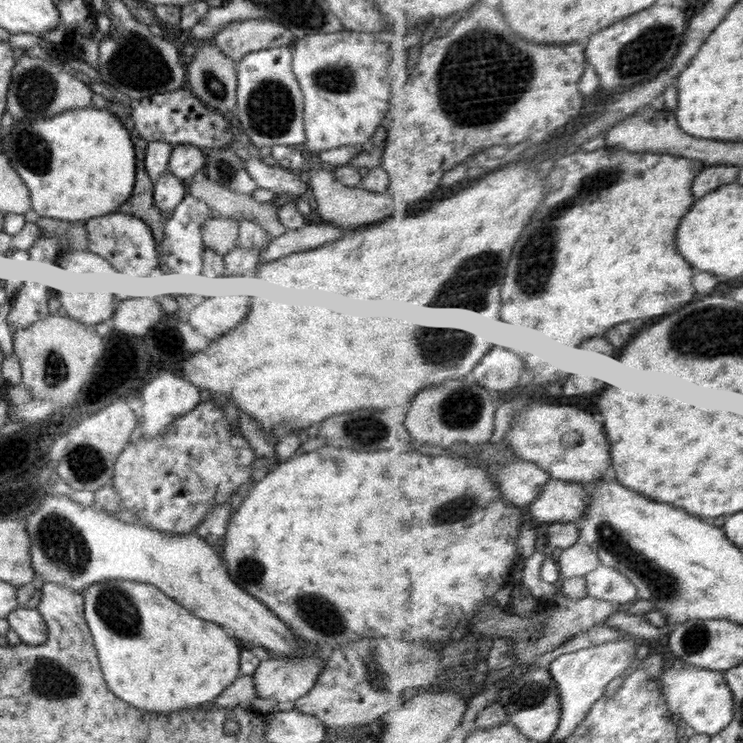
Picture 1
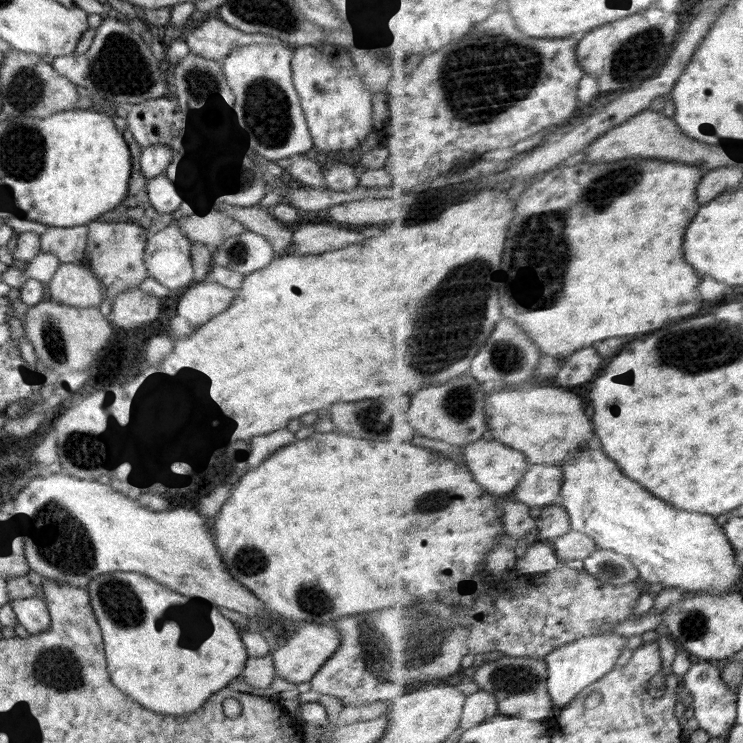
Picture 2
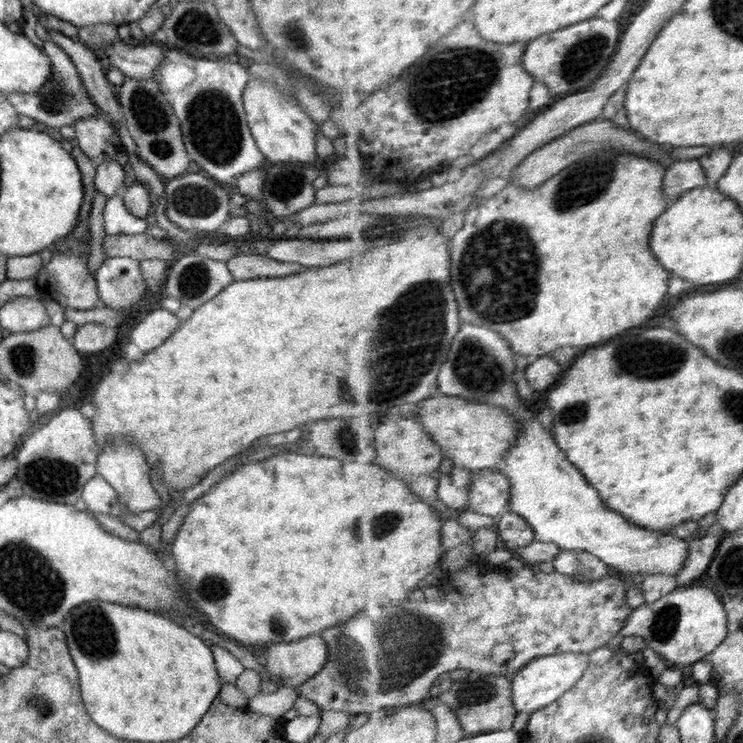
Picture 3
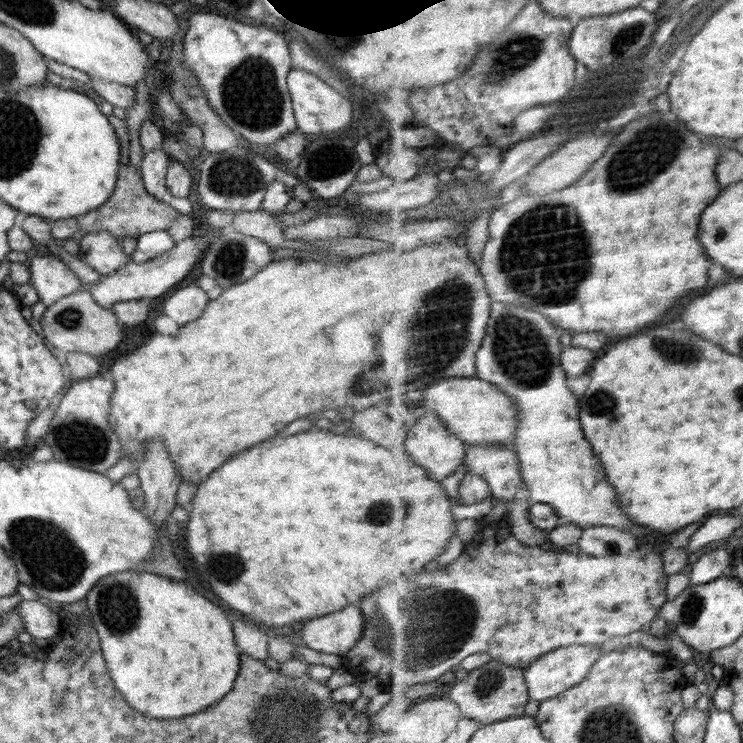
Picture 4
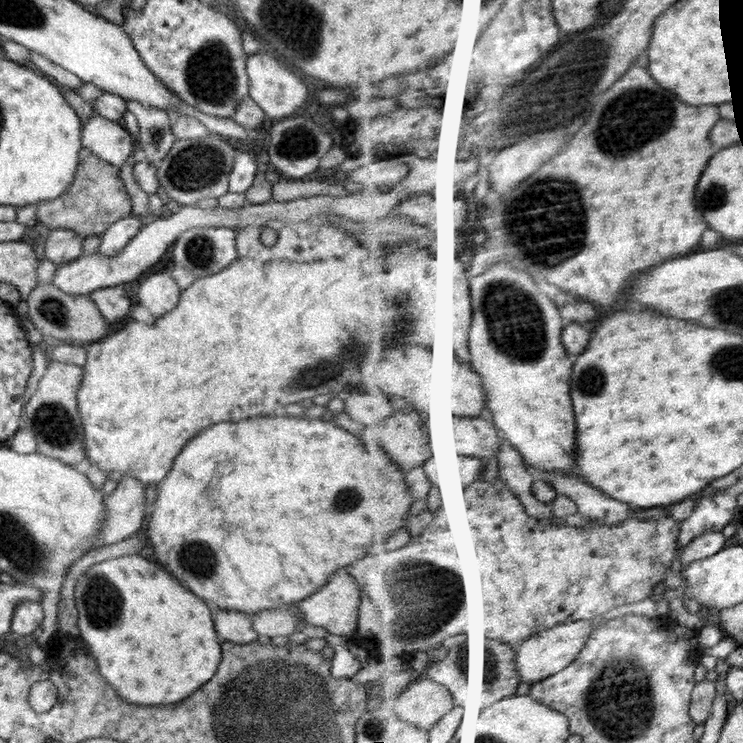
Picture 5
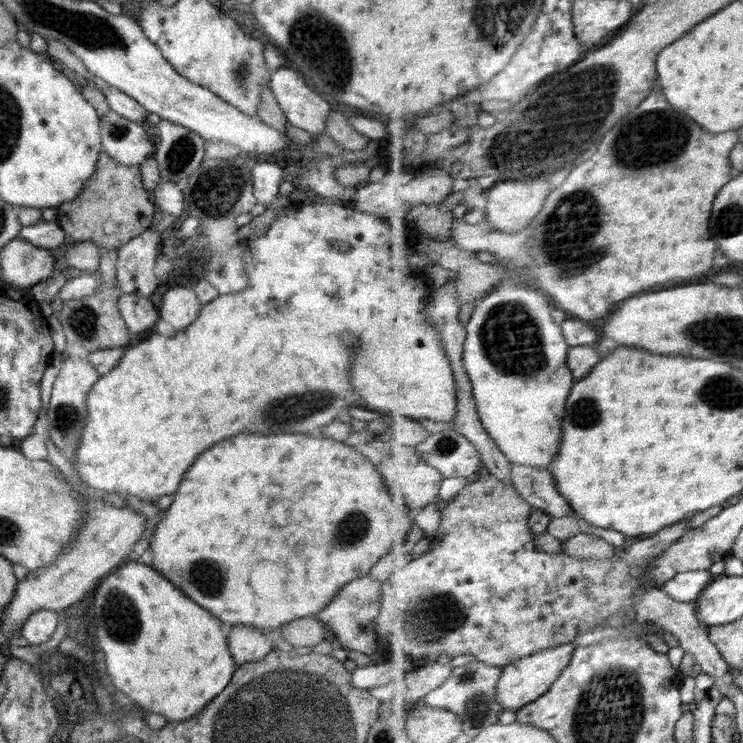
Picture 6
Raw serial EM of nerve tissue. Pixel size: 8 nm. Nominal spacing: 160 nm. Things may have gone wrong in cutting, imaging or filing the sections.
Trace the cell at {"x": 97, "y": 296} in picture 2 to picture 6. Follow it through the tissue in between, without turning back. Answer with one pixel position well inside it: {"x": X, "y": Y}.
{"x": 24, "y": 265}

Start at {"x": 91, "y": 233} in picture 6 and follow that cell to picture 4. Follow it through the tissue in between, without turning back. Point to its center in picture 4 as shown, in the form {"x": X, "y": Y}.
{"x": 131, "y": 212}

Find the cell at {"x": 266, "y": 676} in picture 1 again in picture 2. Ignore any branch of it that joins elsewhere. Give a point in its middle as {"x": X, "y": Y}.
{"x": 297, "y": 662}

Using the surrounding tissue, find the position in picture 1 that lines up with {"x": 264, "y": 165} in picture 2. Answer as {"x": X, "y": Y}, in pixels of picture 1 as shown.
{"x": 266, "y": 156}

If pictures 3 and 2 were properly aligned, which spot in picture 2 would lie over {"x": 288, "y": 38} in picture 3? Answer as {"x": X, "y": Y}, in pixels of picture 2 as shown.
{"x": 338, "y": 17}

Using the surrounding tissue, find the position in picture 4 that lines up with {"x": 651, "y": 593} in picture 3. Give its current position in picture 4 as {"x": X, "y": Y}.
{"x": 679, "y": 586}

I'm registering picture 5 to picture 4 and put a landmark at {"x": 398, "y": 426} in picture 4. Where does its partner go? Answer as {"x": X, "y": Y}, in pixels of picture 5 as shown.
{"x": 374, "y": 407}

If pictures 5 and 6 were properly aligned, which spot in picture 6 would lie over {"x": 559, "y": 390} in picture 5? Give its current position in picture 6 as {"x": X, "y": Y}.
{"x": 563, "y": 415}

